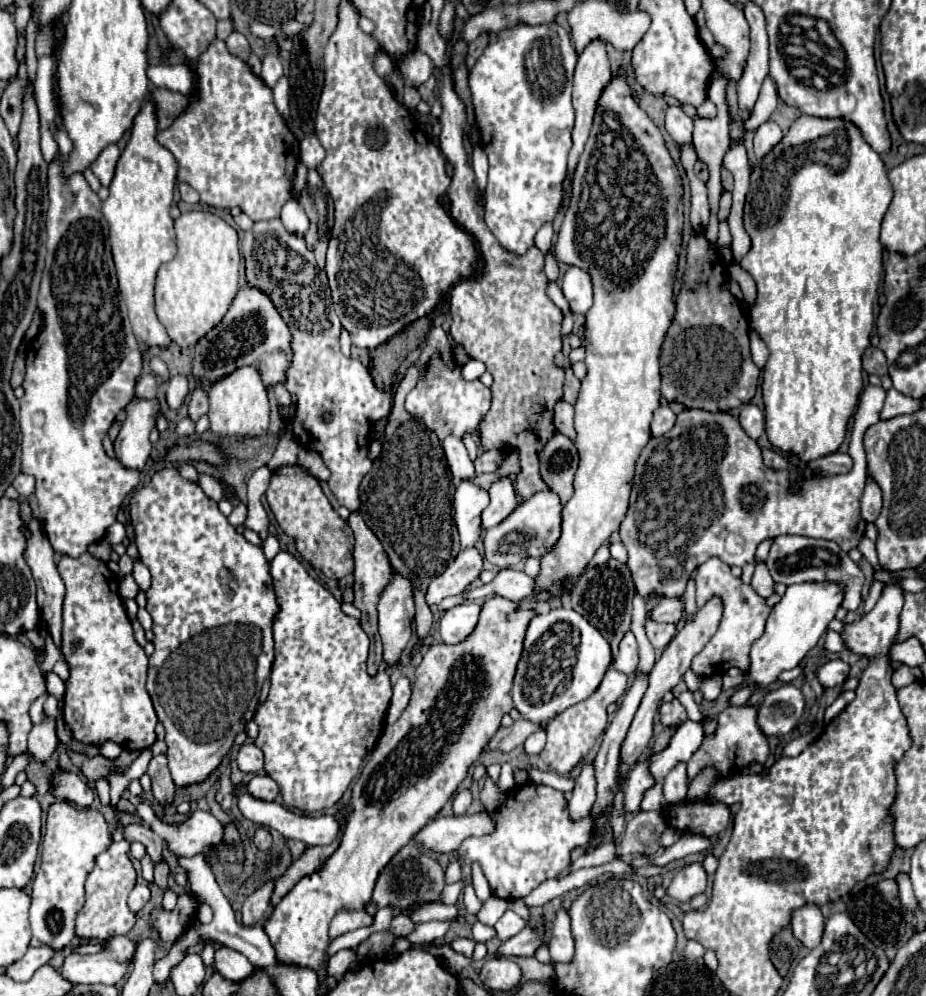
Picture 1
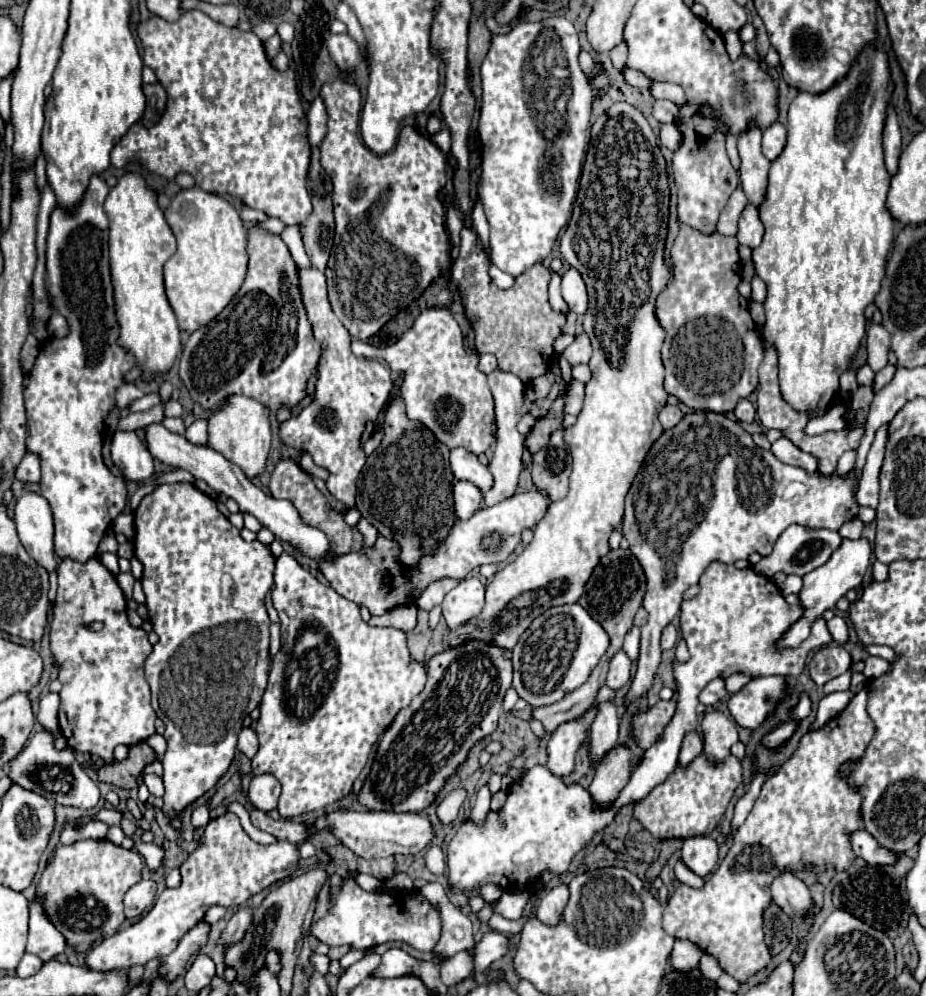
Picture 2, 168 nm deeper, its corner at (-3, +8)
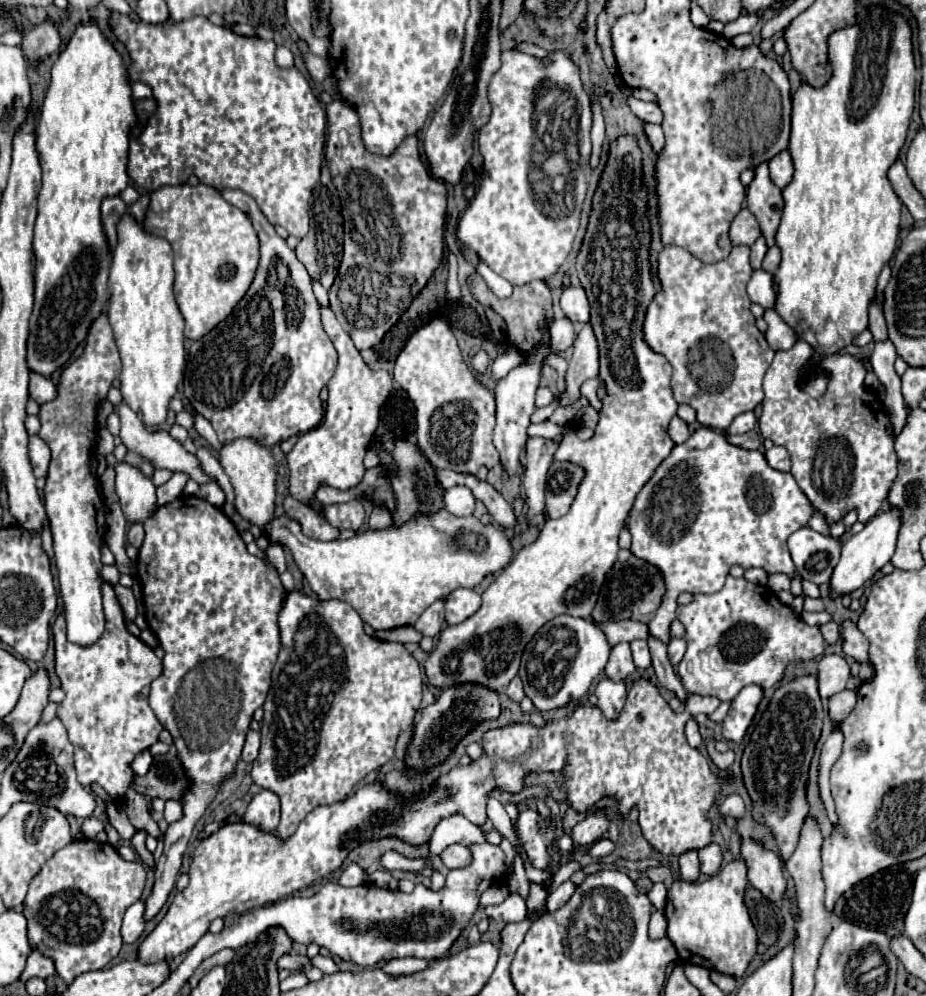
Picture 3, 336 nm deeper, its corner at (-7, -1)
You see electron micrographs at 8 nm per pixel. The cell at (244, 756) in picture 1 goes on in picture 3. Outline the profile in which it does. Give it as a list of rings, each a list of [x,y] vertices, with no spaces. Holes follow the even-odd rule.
[[[251,729],[251,731],[247,733],[247,741],[245,741],[241,759],[247,761],[247,763],[251,763],[251,761],[255,761],[257,753],[259,753],[259,731],[253,731],[253,729]]]

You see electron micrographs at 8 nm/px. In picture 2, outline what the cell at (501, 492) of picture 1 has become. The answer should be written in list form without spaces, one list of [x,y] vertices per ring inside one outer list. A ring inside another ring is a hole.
[[[495,370],[489,374],[489,388],[495,400],[495,426],[497,426],[497,446],[493,452],[493,458],[489,462],[489,470],[495,478],[493,488],[485,494],[485,504],[487,506],[495,506],[501,500],[507,500],[515,494],[517,488],[517,480],[519,480],[519,472],[523,470],[523,462],[521,462],[521,454],[523,454],[523,438],[517,430],[517,422],[531,410],[531,400],[525,394],[525,384],[515,376],[515,374],[507,374],[503,370]]]

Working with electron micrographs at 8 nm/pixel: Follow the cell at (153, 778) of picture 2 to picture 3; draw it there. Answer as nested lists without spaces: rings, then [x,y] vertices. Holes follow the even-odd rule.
[[[169,799],[169,801],[165,801],[165,821],[167,823],[173,823],[175,819],[179,819],[179,815],[181,815],[181,803],[179,801],[175,801],[175,799]]]

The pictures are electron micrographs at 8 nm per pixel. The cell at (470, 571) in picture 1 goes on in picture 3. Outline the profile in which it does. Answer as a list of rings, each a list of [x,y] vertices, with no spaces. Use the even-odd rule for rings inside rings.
[[[437,599],[433,605],[429,605],[423,615],[417,619],[417,623],[413,625],[419,633],[423,635],[431,635],[431,637],[437,637],[441,633],[441,627],[443,627],[443,605],[445,601],[443,599]]]

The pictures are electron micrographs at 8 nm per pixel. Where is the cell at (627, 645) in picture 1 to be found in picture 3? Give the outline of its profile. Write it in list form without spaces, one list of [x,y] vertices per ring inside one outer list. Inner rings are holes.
[[[633,641],[631,651],[633,651],[633,661],[639,669],[647,669],[651,665],[651,655],[649,655],[647,641]]]

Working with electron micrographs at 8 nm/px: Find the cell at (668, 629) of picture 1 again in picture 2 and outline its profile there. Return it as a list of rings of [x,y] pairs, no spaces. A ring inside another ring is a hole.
[[[669,624],[665,630],[663,630],[663,636],[661,636],[661,648],[663,650],[669,650],[669,648],[673,648],[675,646],[675,642],[677,642],[677,626],[675,624]]]

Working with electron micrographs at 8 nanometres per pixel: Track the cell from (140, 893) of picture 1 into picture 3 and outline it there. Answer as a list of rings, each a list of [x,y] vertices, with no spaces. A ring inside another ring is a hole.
[[[139,899],[125,911],[121,935],[125,943],[135,943],[143,931],[145,931],[145,899]]]

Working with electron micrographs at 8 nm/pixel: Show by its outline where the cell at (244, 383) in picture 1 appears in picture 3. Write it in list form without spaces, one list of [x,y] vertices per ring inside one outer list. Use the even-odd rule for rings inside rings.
[[[241,437],[233,439],[229,443],[223,443],[219,449],[219,463],[223,471],[229,475],[231,485],[235,489],[235,507],[237,511],[251,523],[257,523],[263,527],[267,521],[275,515],[275,459],[271,455],[271,449],[267,445],[261,445],[253,437]]]

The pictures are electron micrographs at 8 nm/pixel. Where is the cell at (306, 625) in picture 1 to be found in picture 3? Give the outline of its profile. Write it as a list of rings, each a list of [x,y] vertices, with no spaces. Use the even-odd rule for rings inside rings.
[[[293,589],[287,593],[283,609],[279,613],[279,627],[281,627],[281,651],[279,651],[279,659],[277,659],[275,669],[273,669],[273,685],[271,685],[267,701],[263,705],[265,717],[261,721],[261,749],[259,749],[259,757],[253,761],[251,777],[253,777],[255,785],[279,795],[279,799],[281,799],[281,823],[277,827],[277,835],[281,839],[287,839],[295,833],[297,825],[303,821],[303,817],[307,813],[311,813],[319,805],[333,805],[333,803],[345,801],[353,793],[355,785],[367,777],[367,773],[379,769],[381,765],[385,765],[393,757],[399,733],[413,725],[413,717],[421,705],[423,677],[421,677],[421,665],[401,643],[377,641],[375,637],[369,637],[363,629],[363,621],[359,617],[359,613],[345,601],[339,601],[339,599],[321,601],[315,595],[307,595],[299,589]]]

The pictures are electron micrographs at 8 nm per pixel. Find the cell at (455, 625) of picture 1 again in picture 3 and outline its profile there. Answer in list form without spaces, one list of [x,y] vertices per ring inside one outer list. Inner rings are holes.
[[[455,589],[445,599],[445,621],[447,625],[457,625],[469,619],[481,607],[481,595],[475,589]]]

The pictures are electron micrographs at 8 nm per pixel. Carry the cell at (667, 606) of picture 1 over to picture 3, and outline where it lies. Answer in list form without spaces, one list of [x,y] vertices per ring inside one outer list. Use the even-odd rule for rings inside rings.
[[[639,621],[607,623],[607,627],[603,627],[603,623],[601,623],[599,629],[607,635],[607,639],[609,639],[611,645],[617,645],[621,641],[635,641],[635,639],[647,639],[649,637],[647,625],[639,623]]]

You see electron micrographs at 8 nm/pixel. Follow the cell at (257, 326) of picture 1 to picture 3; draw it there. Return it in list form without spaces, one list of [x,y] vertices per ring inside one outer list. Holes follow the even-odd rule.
[[[231,189],[221,191],[221,195],[227,203],[241,209],[251,219],[261,243],[261,259],[249,291],[237,303],[233,313],[211,333],[191,343],[183,387],[185,397],[191,401],[195,411],[213,425],[221,443],[251,435],[271,447],[273,443],[281,443],[291,435],[299,435],[319,425],[319,419],[323,419],[319,393],[335,373],[337,353],[333,353],[333,343],[321,327],[319,303],[311,291],[311,277],[303,263],[295,257],[295,251],[289,249],[285,239],[275,233],[273,225],[259,211],[255,199],[243,191]]]

